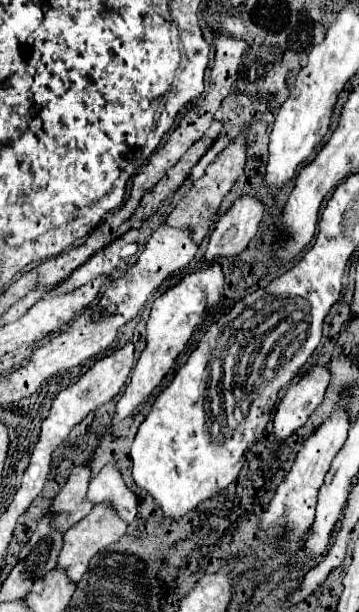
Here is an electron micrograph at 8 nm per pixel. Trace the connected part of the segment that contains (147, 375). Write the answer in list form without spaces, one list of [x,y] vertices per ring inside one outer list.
[[[213,262],[193,274],[187,274],[185,278],[181,278],[179,284],[169,288],[165,294],[161,294],[155,300],[149,322],[147,322],[147,346],[139,356],[139,362],[131,374],[131,380],[125,388],[121,400],[117,402],[117,414],[115,414],[113,422],[119,422],[125,416],[129,416],[141,402],[145,402],[151,396],[151,392],[159,386],[159,382],[165,378],[165,374],[173,366],[179,352],[185,348],[185,344],[191,338],[191,334],[195,332],[195,328],[203,322],[205,312],[213,304],[219,302],[221,292],[223,292],[221,264]]]

